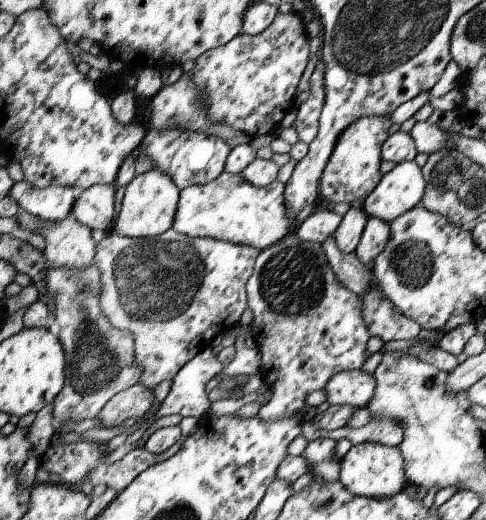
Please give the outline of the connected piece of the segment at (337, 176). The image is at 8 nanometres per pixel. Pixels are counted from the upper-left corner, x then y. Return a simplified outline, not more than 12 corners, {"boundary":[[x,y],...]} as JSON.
{"boundary":[[390,115],[337,139],[318,186],[333,204],[366,199],[381,180]]}

